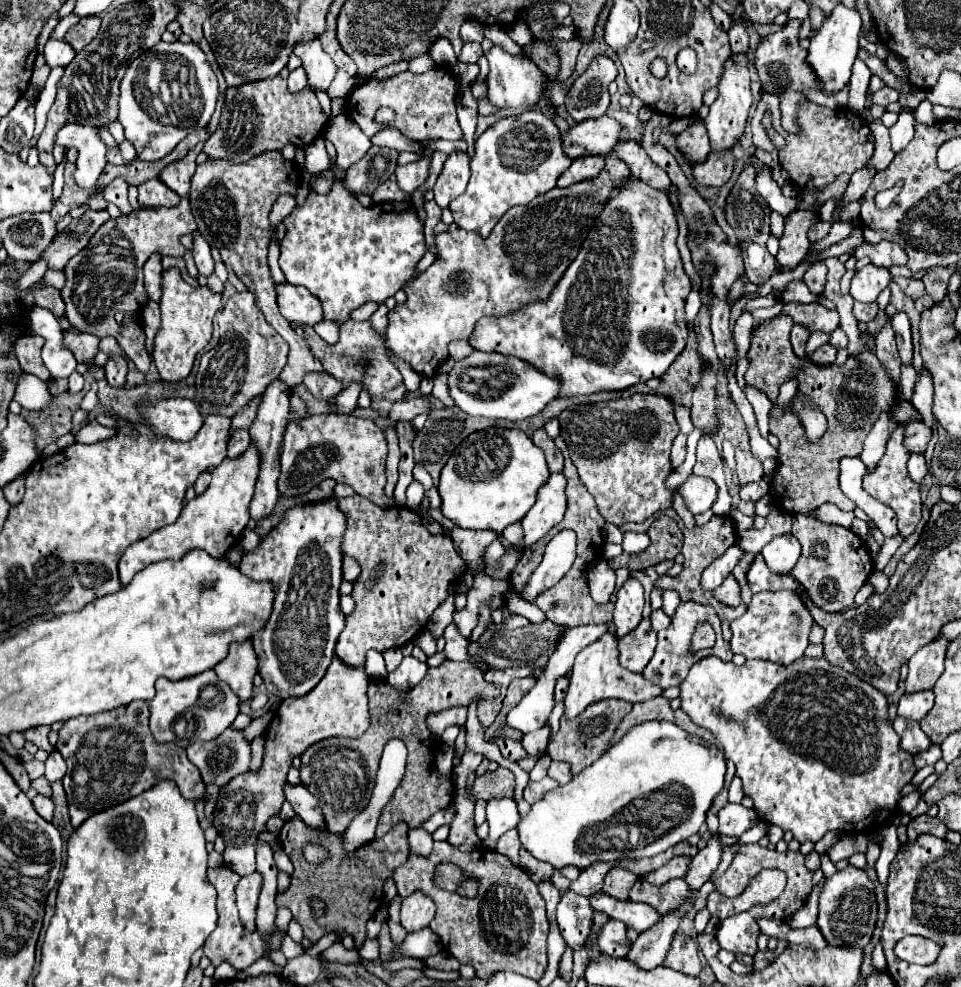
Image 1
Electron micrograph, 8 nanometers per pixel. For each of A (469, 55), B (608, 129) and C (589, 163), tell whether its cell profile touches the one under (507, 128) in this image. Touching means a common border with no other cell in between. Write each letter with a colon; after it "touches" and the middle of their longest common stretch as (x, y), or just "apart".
A: apart
B: touches (562, 148)
C: touches (562, 172)

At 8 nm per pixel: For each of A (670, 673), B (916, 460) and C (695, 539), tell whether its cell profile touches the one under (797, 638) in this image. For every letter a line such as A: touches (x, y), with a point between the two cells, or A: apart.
A: touches (730, 648)
B: apart
C: touches (735, 619)

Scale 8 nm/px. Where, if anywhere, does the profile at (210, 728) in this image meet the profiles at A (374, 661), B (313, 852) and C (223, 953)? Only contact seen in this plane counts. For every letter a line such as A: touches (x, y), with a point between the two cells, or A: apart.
A: apart
B: apart
C: apart

